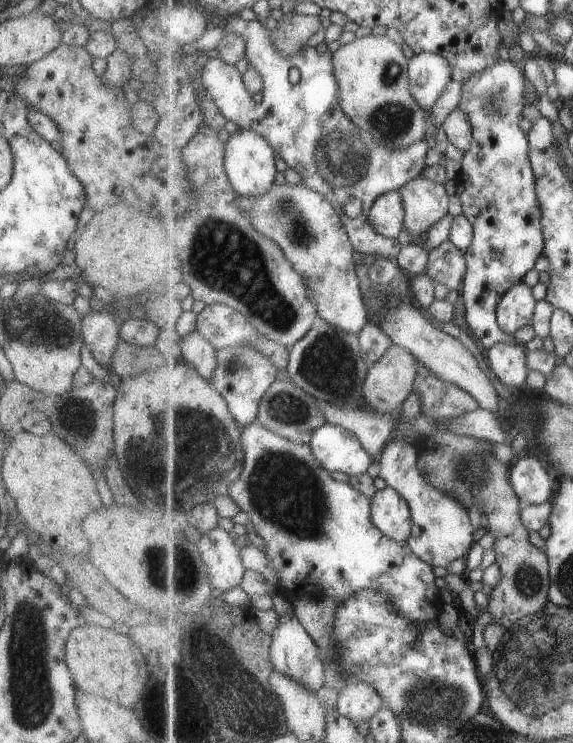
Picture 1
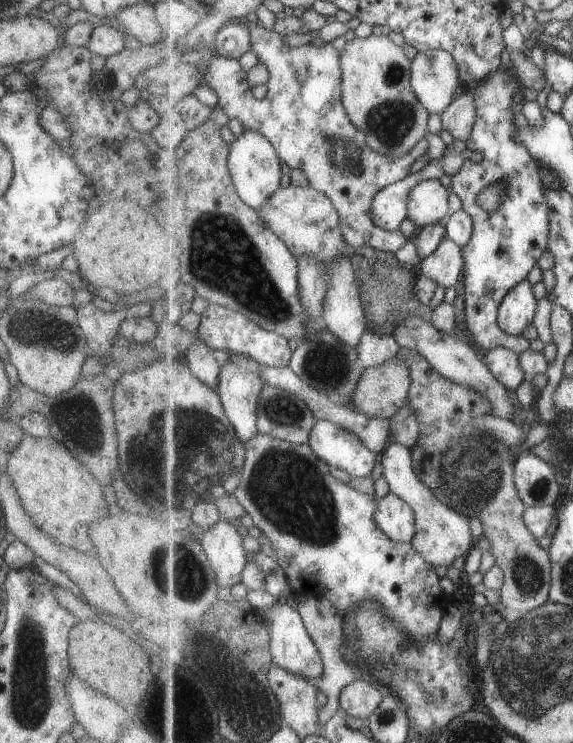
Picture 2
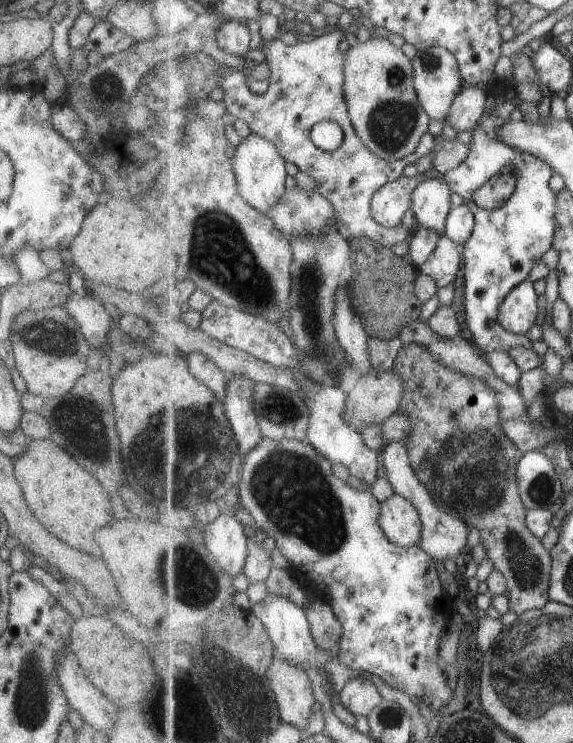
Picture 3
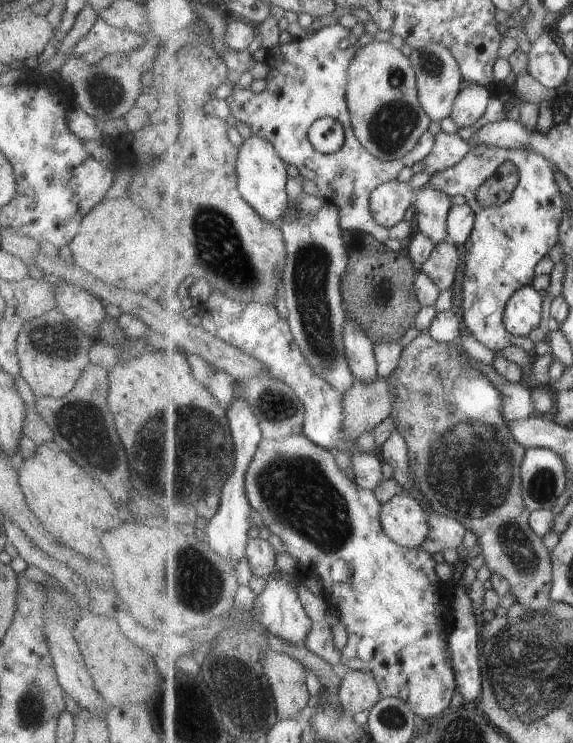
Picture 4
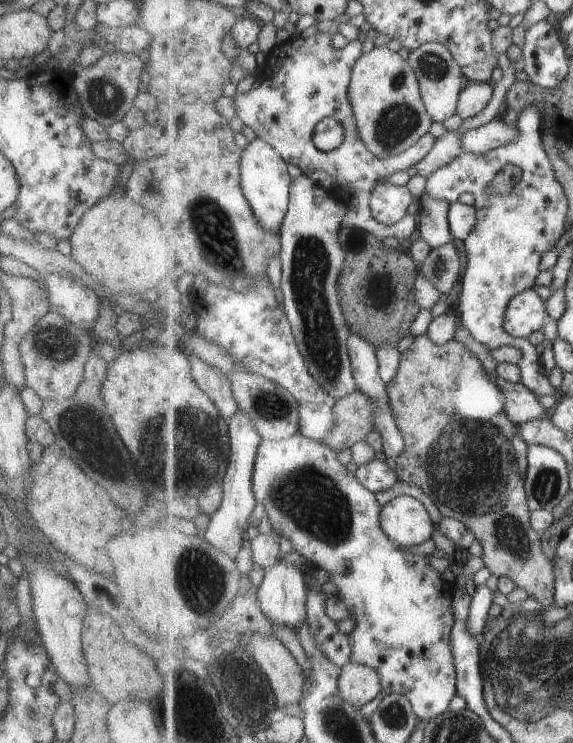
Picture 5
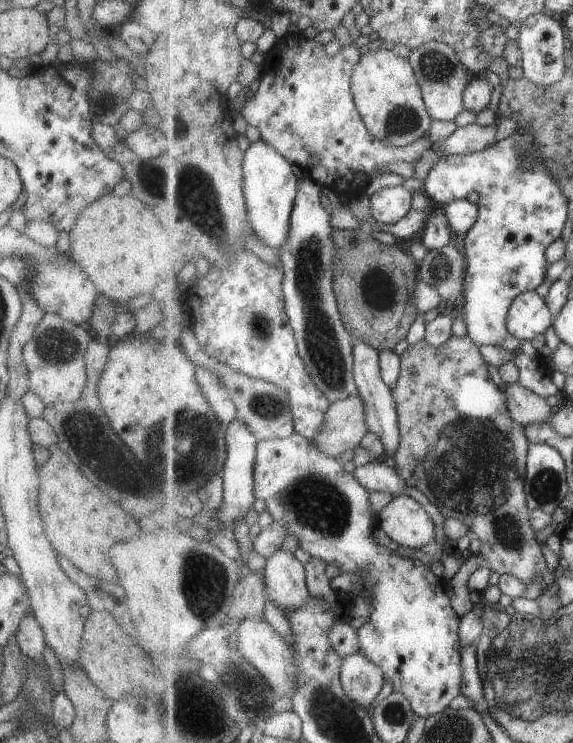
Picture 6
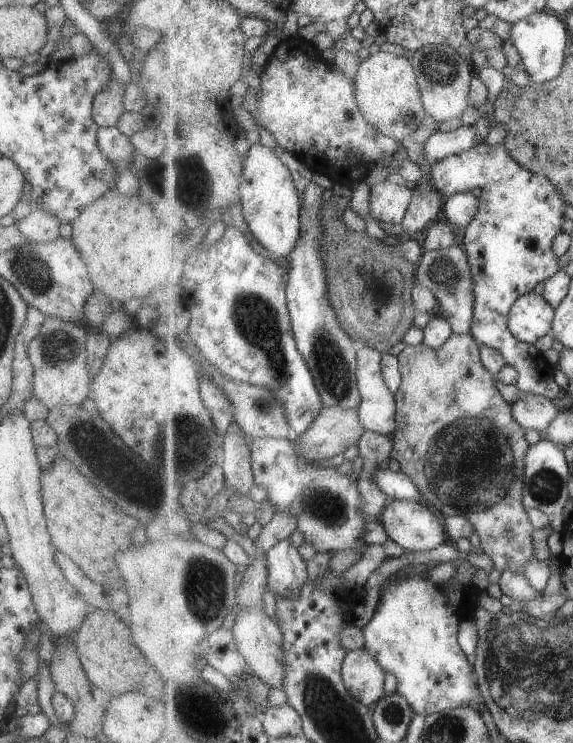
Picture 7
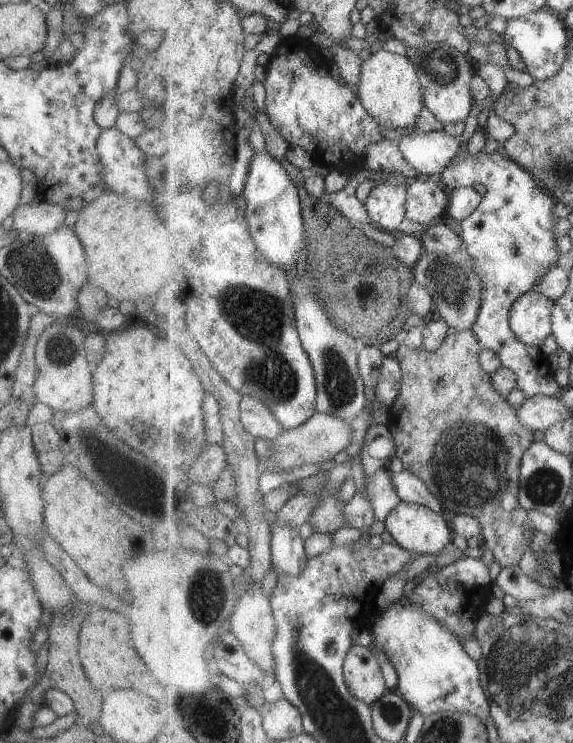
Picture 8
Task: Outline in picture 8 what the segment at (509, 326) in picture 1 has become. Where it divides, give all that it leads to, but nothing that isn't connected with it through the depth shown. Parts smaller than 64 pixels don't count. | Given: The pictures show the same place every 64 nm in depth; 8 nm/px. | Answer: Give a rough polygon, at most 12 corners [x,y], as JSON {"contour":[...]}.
{"contour":[[531,290],[513,306],[511,329],[541,349],[555,301]]}

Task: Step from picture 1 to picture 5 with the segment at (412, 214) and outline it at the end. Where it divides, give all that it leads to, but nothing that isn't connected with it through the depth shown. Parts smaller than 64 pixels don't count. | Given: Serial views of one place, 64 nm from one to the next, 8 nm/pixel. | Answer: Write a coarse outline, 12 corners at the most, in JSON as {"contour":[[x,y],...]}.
{"contour":[[419,196],[421,236],[433,249],[451,243],[450,201]]}

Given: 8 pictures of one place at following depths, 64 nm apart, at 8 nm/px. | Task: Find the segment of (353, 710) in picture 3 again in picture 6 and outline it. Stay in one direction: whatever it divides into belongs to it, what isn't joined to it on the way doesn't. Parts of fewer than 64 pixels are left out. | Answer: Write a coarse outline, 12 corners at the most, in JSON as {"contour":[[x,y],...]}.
{"contour":[[361,652],[344,660],[347,696],[366,707],[387,681]]}

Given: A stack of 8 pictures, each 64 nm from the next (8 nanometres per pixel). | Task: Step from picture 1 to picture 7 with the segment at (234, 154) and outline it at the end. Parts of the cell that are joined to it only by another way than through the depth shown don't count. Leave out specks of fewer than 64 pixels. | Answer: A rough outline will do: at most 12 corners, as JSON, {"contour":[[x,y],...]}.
{"contour":[[252,146],[239,194],[259,248],[285,264],[301,235],[293,174]]}

